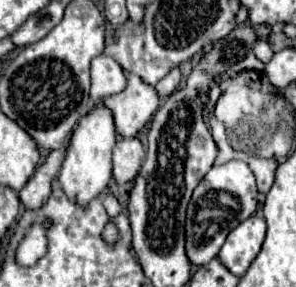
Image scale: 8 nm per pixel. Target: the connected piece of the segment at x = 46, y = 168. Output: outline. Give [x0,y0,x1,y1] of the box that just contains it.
[19,147,65,209]

